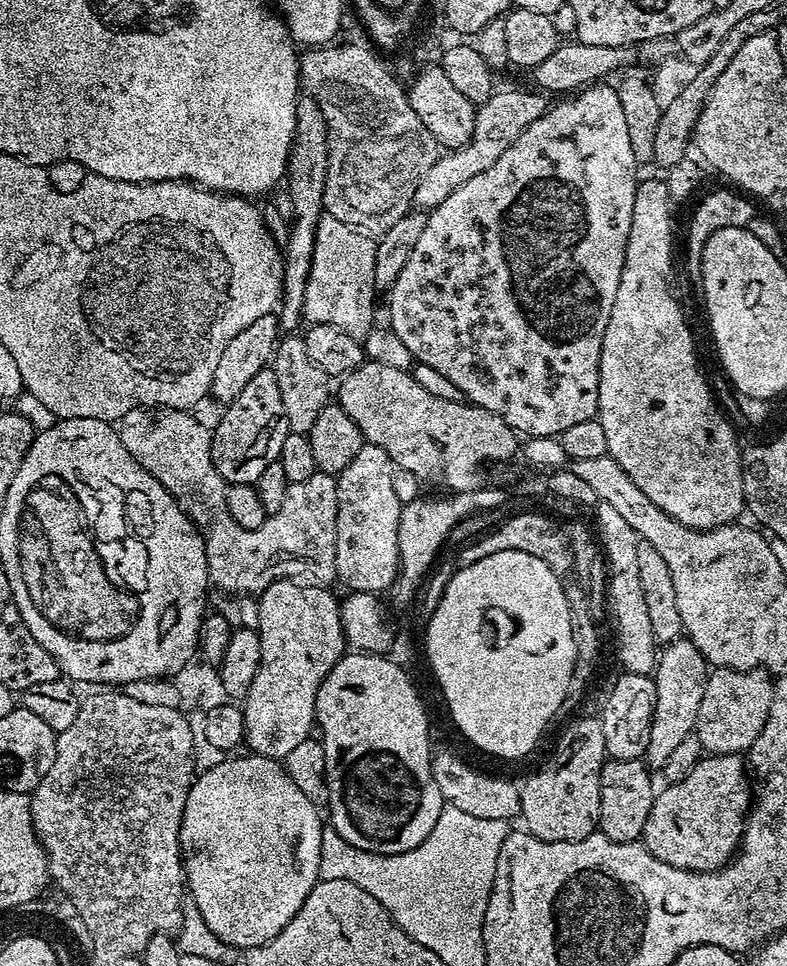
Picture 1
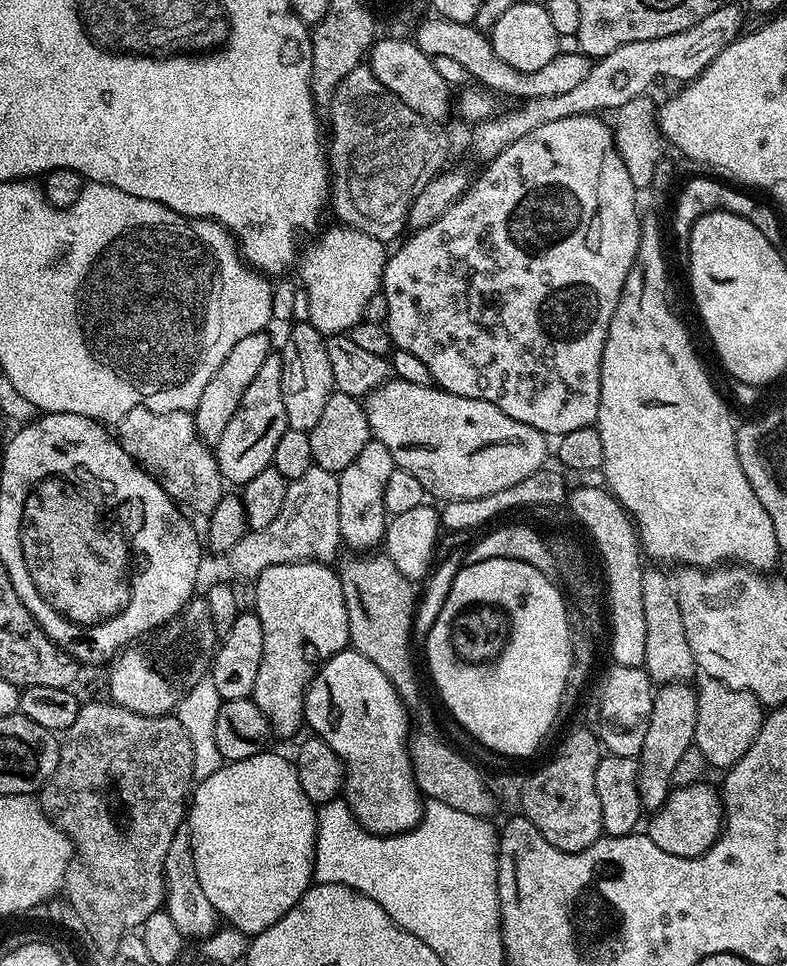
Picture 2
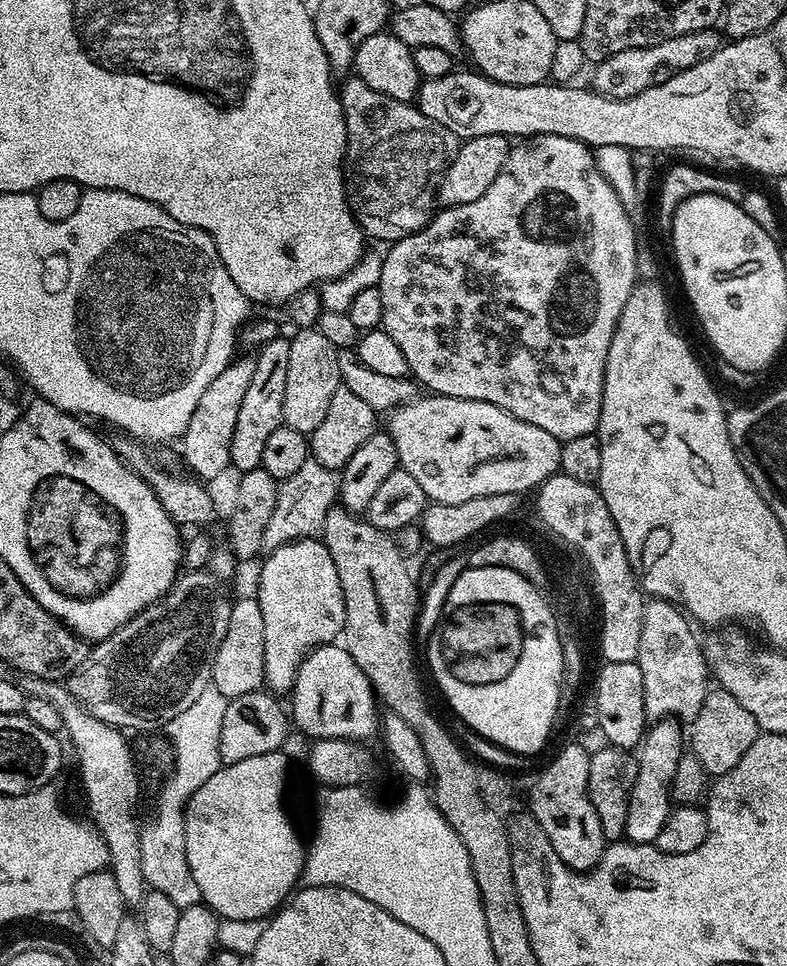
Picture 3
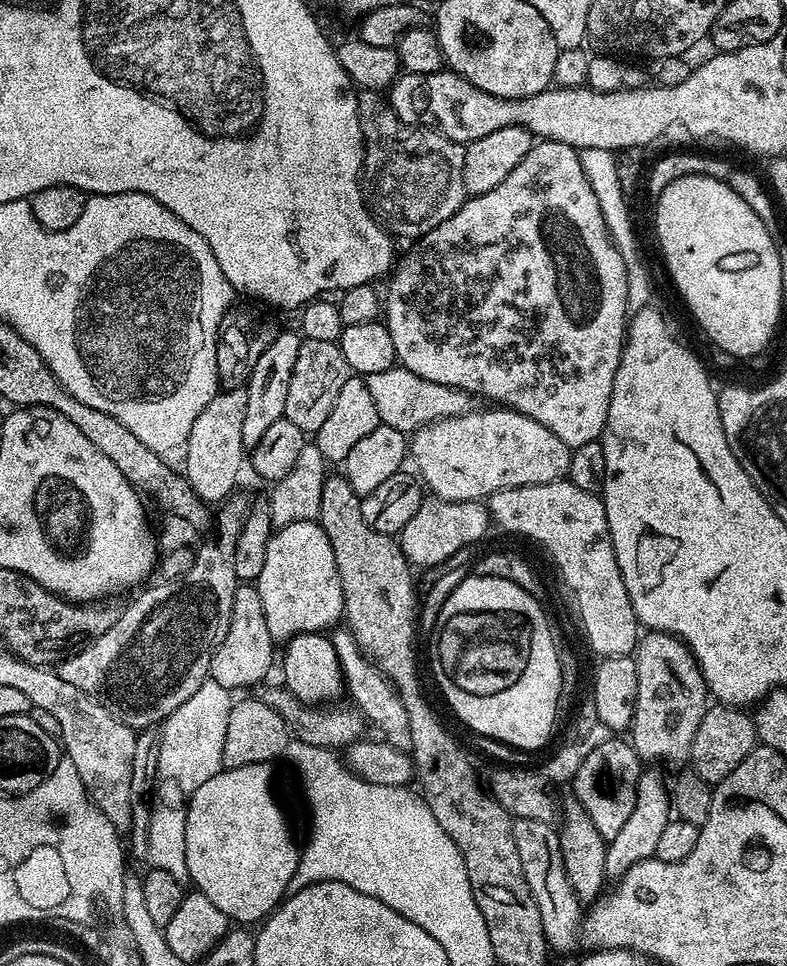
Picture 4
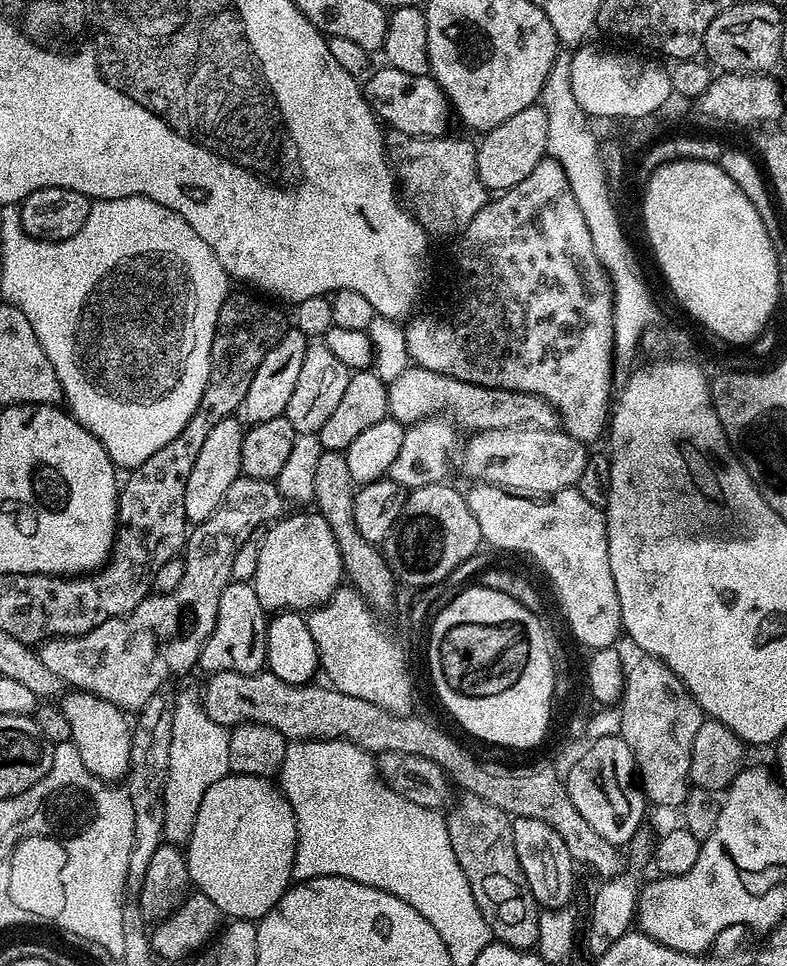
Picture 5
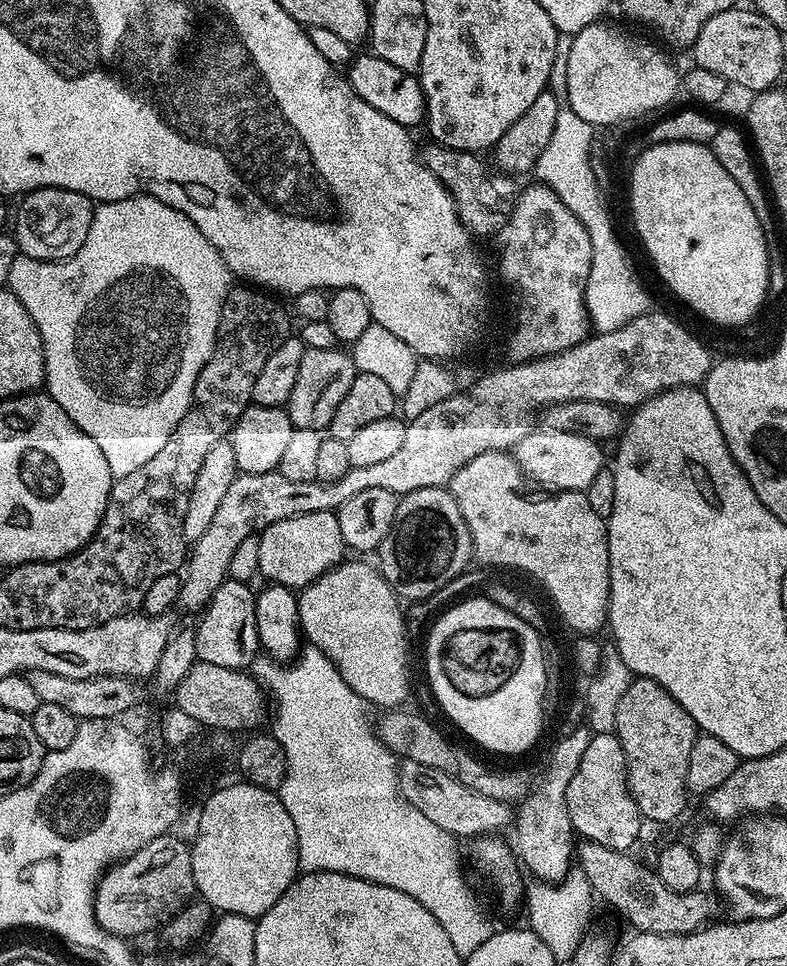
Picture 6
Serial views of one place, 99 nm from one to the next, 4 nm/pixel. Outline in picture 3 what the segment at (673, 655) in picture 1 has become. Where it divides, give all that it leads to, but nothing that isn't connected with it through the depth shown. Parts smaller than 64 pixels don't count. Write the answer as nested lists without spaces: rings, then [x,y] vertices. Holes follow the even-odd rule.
[[[675,719],[657,720],[645,731],[638,748],[638,774],[634,778],[634,790],[630,794],[630,806],[626,810],[624,836],[634,844],[655,844],[658,834],[666,826],[674,807],[672,783],[678,758],[686,754],[686,732]]]

